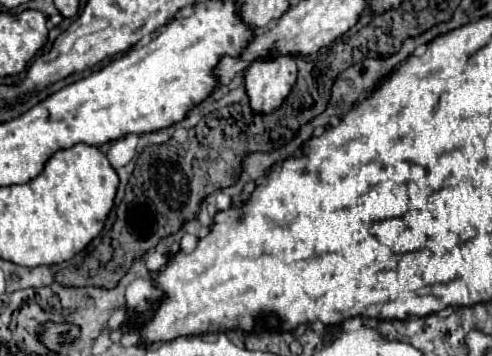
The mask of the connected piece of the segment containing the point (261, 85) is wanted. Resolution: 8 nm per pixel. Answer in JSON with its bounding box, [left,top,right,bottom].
[246,59,296,113]

